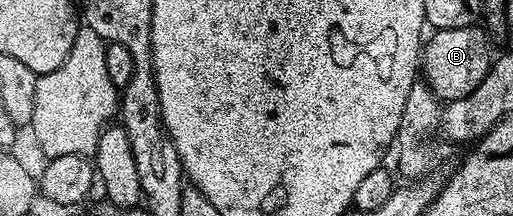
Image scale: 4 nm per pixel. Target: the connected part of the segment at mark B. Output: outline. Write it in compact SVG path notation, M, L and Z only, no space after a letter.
M484 26L464 27L463 29L443 29L433 31L424 40L419 71L423 81L432 89L438 100L448 101L467 97L488 73L491 56L489 57L489 39Z

